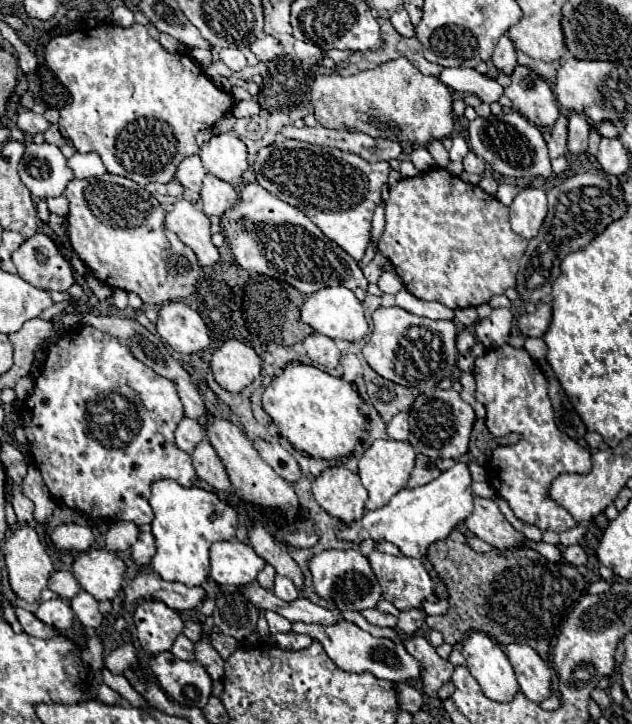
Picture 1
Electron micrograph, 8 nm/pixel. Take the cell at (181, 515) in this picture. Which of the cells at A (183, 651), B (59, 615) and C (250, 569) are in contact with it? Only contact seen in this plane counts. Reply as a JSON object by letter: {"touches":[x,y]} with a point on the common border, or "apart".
{"A":"apart","B":"apart","C":{"touches":[209,552]}}

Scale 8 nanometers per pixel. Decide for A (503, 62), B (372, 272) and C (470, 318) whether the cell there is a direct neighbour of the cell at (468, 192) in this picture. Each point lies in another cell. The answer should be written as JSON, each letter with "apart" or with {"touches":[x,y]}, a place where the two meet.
{"A":"apart","B":{"touches":[382,255]},"C":{"touches":[465,307]}}

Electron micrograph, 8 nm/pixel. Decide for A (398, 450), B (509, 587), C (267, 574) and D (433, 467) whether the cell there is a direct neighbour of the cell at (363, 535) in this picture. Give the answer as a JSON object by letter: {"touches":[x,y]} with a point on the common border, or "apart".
{"A":{"touches":[388,501]},"B":{"touches":[440,539]},"C":"apart","D":{"touches":[432,479]}}

